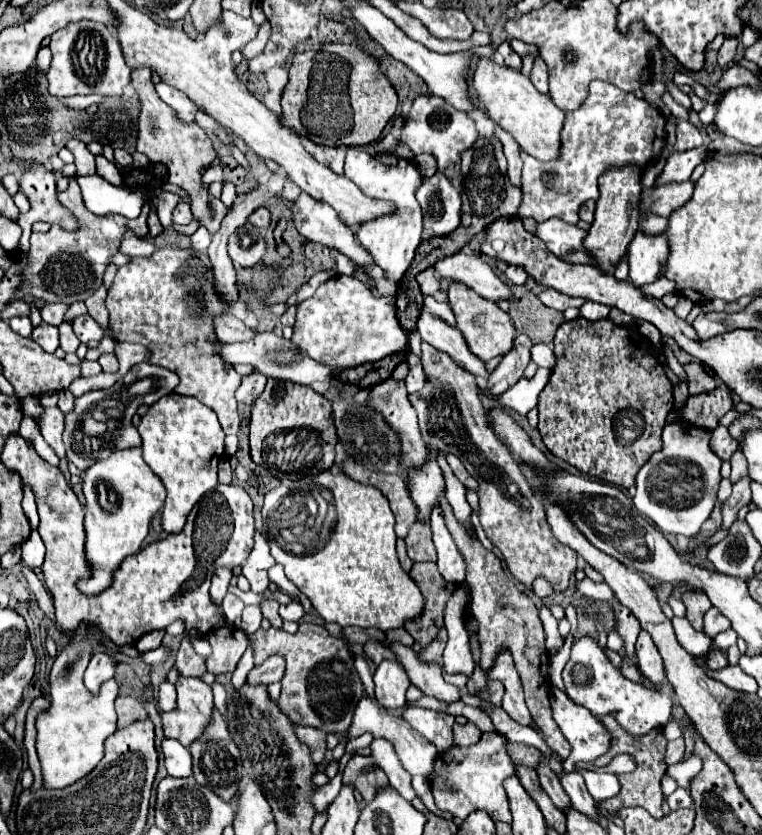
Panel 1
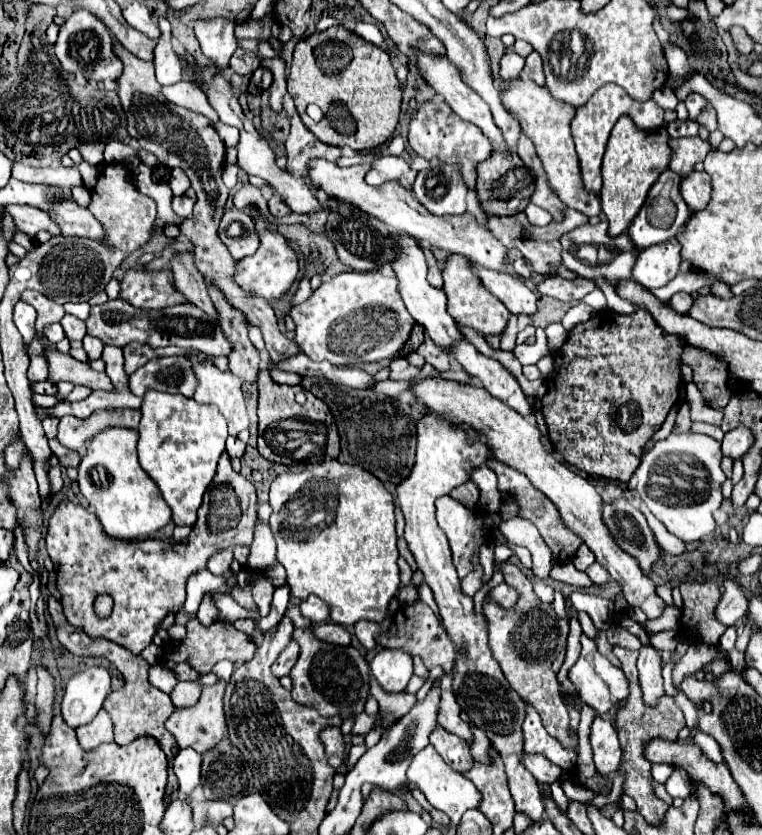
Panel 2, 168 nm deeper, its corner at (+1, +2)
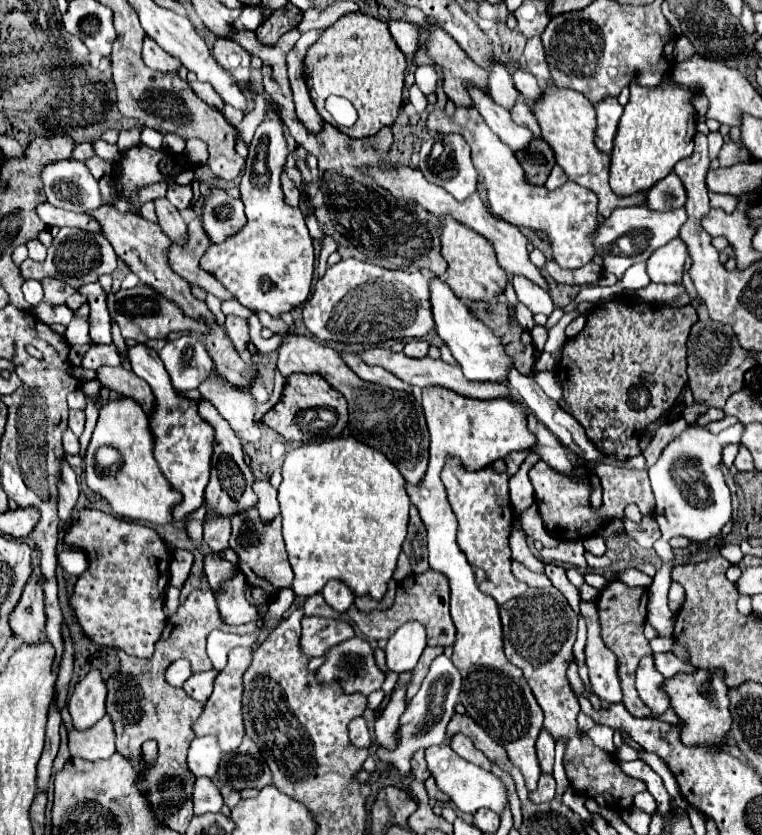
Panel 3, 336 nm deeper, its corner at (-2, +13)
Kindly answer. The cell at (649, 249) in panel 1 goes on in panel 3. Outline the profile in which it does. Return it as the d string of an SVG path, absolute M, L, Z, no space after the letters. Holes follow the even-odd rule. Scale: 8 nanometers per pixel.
M675 238L669 244L653 250L653 254L647 260L647 274L653 282L663 284L681 282L685 258L687 258L687 246L683 244L683 240Z

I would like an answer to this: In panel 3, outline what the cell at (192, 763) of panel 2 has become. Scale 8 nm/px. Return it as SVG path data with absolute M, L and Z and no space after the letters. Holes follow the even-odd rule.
M213 736L193 738L187 750L187 766L195 774L195 778L199 776L211 778L217 772L219 756L221 756L221 748Z

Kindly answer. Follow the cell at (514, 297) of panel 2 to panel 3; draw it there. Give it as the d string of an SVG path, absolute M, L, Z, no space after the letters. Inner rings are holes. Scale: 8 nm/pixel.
M519 274L511 276L509 282L515 288L517 300L521 304L525 304L533 314L543 312L543 314L549 316L553 312L553 308L555 308L553 306L553 300L551 300L551 296L541 286L537 286L535 282L531 282L531 280L527 280L525 276L519 276Z

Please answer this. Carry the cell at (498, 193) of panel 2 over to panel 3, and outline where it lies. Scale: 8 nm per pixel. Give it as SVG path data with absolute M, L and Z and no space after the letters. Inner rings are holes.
M543 138L531 140L527 148L523 148L521 152L515 152L515 158L521 162L525 170L525 182L533 186L535 184L543 186L551 168L555 166L555 156Z

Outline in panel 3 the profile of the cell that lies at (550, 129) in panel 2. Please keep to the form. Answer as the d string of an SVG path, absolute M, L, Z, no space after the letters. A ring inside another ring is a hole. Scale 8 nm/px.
M549 82L547 88L541 92L541 98L535 102L529 102L529 104L541 126L543 140L551 146L551 150L555 154L555 162L563 168L563 172L567 174L567 178L571 182L575 182L583 188L589 188L591 192L597 194L597 198L599 198L597 210L603 218L607 218L619 206L635 206L635 204L645 202L645 194L633 194L629 198L619 198L611 192L611 188L609 188L609 156L603 156L593 144L595 110L593 110L593 104L581 92L557 88L553 82Z

